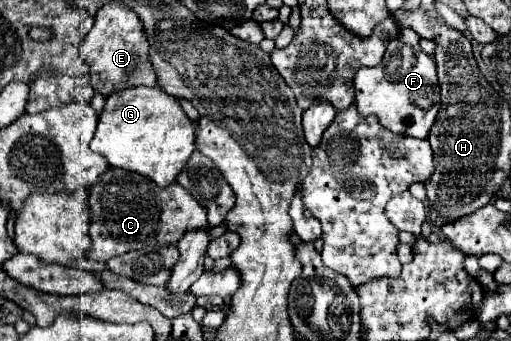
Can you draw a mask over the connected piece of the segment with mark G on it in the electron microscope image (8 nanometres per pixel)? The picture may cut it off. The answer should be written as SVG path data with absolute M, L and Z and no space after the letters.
M160 87L124 89L106 99L90 149L104 155L112 167L140 173L156 181L158 187L168 187L194 151L194 123L182 111L178 99Z

